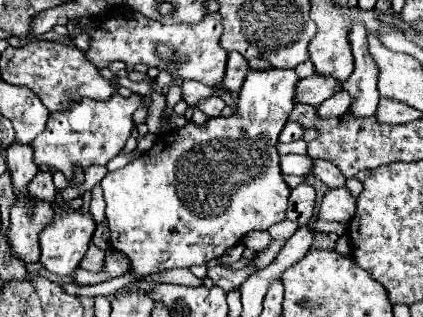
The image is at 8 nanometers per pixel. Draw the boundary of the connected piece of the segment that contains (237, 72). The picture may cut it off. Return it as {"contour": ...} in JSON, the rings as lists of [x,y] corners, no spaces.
{"contour":[[[231,52],[229,54],[229,62],[227,62],[227,74],[225,74],[223,86],[231,94],[237,94],[241,84],[243,84],[243,80],[245,80],[245,76],[247,76],[247,70],[249,70],[247,60],[239,52]]]}

